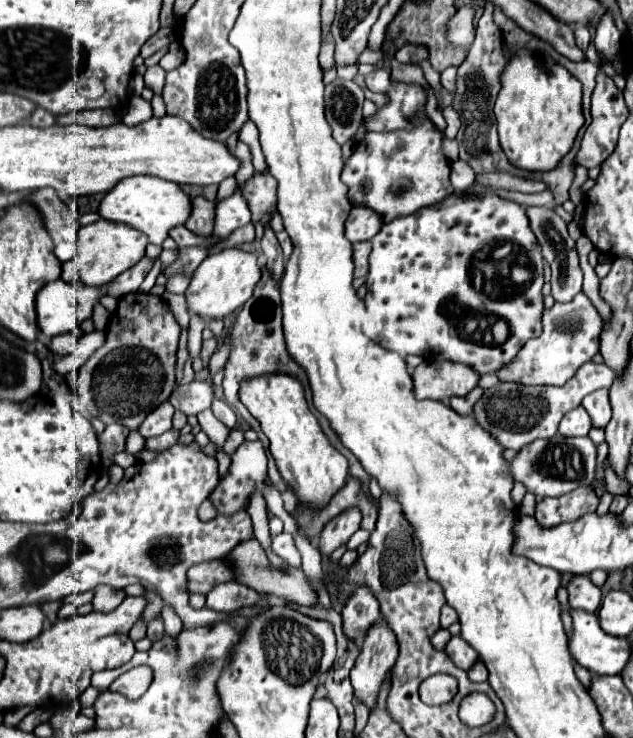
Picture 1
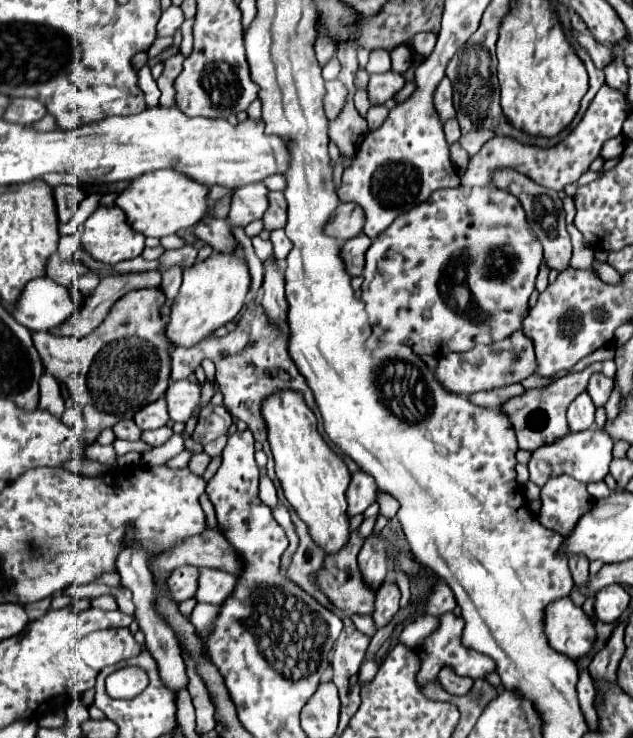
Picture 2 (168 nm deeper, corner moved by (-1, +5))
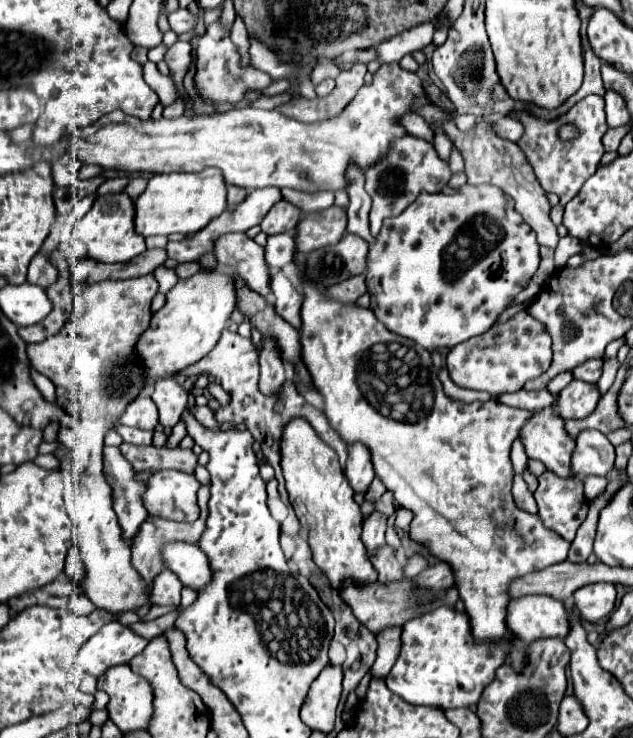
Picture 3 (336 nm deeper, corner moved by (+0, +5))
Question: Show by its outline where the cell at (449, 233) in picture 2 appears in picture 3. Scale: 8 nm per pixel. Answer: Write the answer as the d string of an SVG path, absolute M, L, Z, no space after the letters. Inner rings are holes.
M463 185L459 189L447 189L441 193L421 193L417 197L417 201L413 205L409 205L399 217L393 217L391 221L383 223L383 229L379 231L379 235L375 237L375 243L369 249L367 255L367 287L371 293L371 309L375 313L375 317L379 321L383 321L383 325L391 331L397 333L401 337L411 339L413 343L425 347L427 351L435 351L435 349L451 349L471 337L477 337L479 333L487 333L487 329L491 329L501 313L511 305L511 301L515 299L515 295L519 295L527 283L531 281L531 277L535 275L539 267L539 243L535 237L535 231L523 221L523 217L519 217L519 213L513 207L511 197L507 197L501 189L495 189L493 185Z

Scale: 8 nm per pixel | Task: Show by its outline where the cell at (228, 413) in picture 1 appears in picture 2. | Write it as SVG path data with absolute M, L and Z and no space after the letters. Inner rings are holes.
M224 405L218 407L204 407L200 411L196 429L192 433L192 439L206 445L210 441L214 441L220 435L226 435L228 429L232 425L232 417L230 413L224 409Z

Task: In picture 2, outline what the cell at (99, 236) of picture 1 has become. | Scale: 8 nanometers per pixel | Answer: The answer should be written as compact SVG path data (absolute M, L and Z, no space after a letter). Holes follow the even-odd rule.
M98 207L82 229L84 249L102 263L134 259L144 251L144 235L126 223L120 207Z

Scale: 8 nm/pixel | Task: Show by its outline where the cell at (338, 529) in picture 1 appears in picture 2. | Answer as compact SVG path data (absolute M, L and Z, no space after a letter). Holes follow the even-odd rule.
M362 469L352 473L352 481L350 481L350 487L346 493L348 515L352 517L356 513L364 513L364 509L376 501L376 491L378 491L378 485L376 485L374 477L370 477Z

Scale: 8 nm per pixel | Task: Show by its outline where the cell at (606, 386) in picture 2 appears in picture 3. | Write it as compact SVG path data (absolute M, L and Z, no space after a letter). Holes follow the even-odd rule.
M591 359L591 361L585 361L581 365L577 365L573 369L573 375L575 379L581 379L581 381L587 381L587 383L597 383L599 377L603 373L603 359Z

